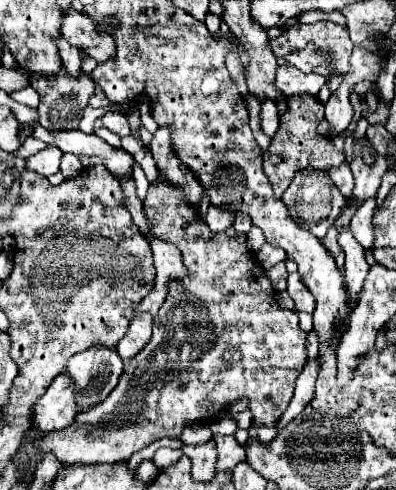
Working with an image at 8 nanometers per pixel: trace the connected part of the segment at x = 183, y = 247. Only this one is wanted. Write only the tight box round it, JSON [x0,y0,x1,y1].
[27,181,307,467]

